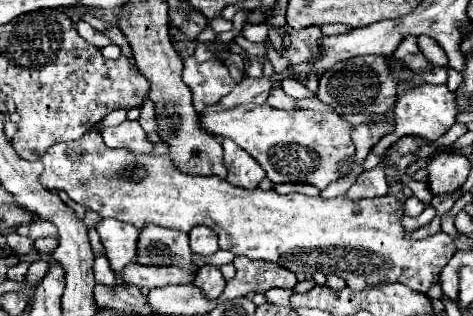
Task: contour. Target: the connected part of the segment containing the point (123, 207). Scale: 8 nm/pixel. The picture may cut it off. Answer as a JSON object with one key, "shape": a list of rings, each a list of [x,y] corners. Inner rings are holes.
{"shape":[[[90,130],[80,140],[58,142],[48,148],[40,158],[44,172],[40,174],[40,184],[48,190],[64,190],[74,202],[92,208],[100,216],[110,216],[122,222],[130,222],[136,228],[144,224],[158,224],[166,228],[176,228],[180,232],[190,232],[198,224],[206,224],[220,236],[220,248],[234,254],[244,254],[252,260],[276,262],[288,268],[294,274],[336,274],[346,280],[352,290],[366,290],[370,286],[382,286],[388,282],[402,282],[412,286],[412,290],[426,294],[430,284],[438,280],[438,274],[454,256],[456,246],[448,234],[442,230],[426,240],[408,240],[404,238],[404,228],[400,226],[404,202],[394,196],[348,200],[348,198],[310,198],[302,194],[280,196],[274,190],[260,188],[238,188],[224,178],[216,176],[194,176],[184,174],[172,164],[168,154],[136,154],[128,148],[108,148],[98,130]],[[136,170],[144,170],[144,176],[138,178]]]}

